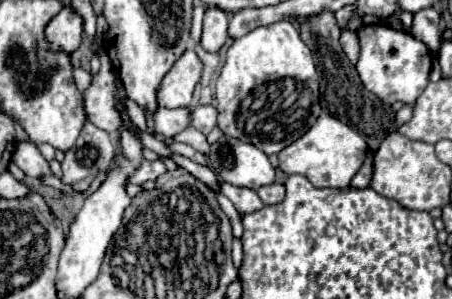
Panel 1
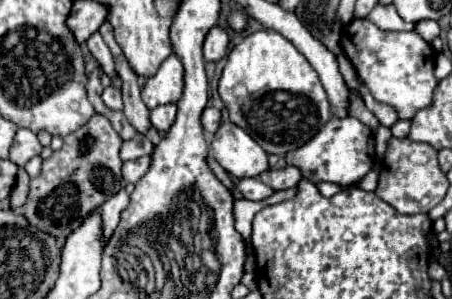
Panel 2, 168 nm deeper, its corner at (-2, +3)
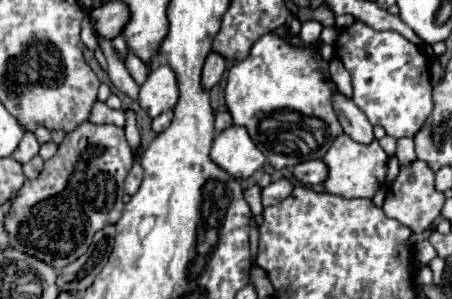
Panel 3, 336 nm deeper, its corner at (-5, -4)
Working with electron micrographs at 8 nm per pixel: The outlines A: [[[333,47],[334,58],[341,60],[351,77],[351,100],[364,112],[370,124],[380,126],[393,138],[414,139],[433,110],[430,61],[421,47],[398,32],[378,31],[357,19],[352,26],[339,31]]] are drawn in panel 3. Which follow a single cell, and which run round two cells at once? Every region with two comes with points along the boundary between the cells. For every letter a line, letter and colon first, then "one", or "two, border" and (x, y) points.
A: one

